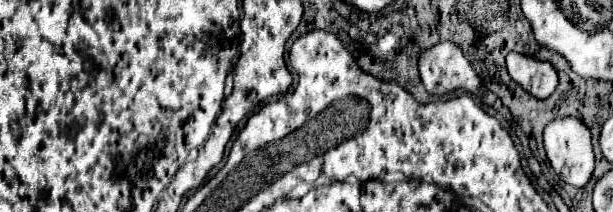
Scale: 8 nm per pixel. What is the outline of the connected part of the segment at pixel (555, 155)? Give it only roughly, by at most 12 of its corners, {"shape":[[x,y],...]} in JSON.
{"shape":[[578,116],[554,118],[544,148],[566,184],[590,182],[596,156]]}

